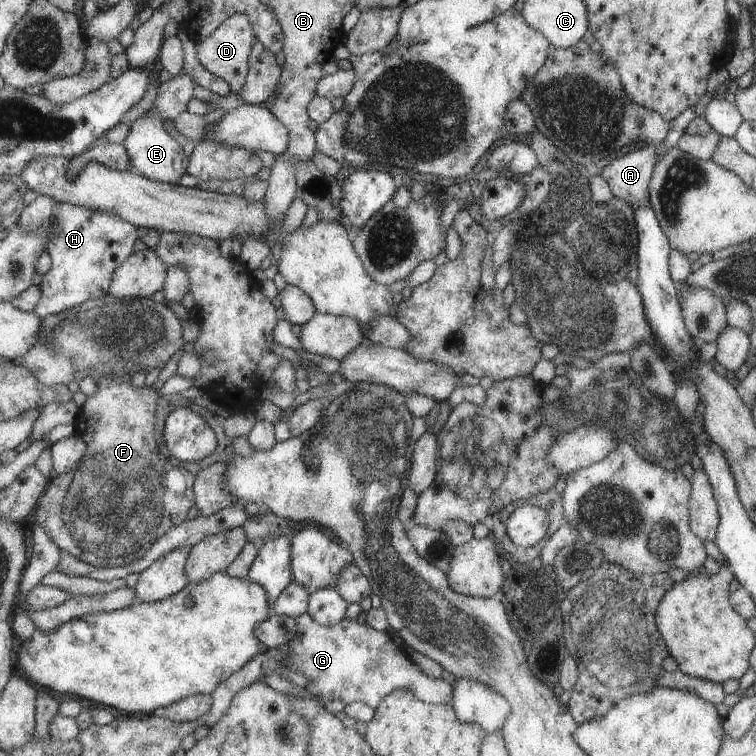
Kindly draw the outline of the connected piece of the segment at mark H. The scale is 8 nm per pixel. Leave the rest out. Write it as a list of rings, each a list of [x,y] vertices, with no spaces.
[[[58,202],[56,214],[51,219],[54,228],[46,248],[51,256],[51,266],[42,275],[39,284],[41,297],[33,310],[41,319],[79,307],[87,300],[104,298],[110,292],[112,276],[120,264],[130,258],[134,240],[138,238],[136,226],[120,216],[113,217],[110,212],[84,208],[78,204]]]

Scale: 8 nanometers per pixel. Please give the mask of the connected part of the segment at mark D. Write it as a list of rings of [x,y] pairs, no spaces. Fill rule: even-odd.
[[[237,12],[229,16],[210,36],[206,36],[197,44],[198,62],[218,78],[226,80],[231,90],[238,94],[240,88],[244,88],[247,75],[250,74],[252,44],[254,44],[254,38],[257,37],[248,15]]]

